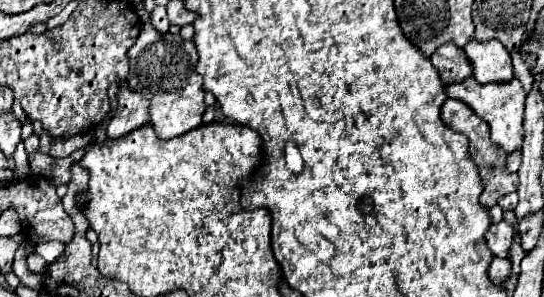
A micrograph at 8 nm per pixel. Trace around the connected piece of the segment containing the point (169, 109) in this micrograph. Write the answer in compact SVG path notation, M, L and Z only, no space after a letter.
M150 21L144 23L136 45L130 49L128 87L150 99L150 123L160 139L174 139L202 123L206 111L202 77L196 73L198 53L192 41L180 41L180 35L160 33Z

